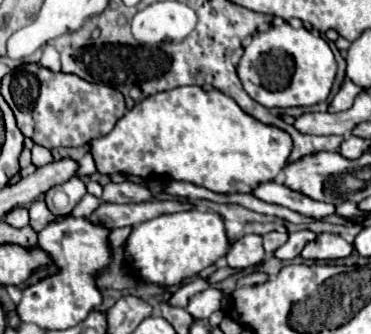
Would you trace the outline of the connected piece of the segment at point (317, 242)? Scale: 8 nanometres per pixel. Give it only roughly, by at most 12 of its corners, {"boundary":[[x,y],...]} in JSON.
{"boundary":[[320,233],[302,251],[304,259],[326,261],[352,253],[340,235]]}

